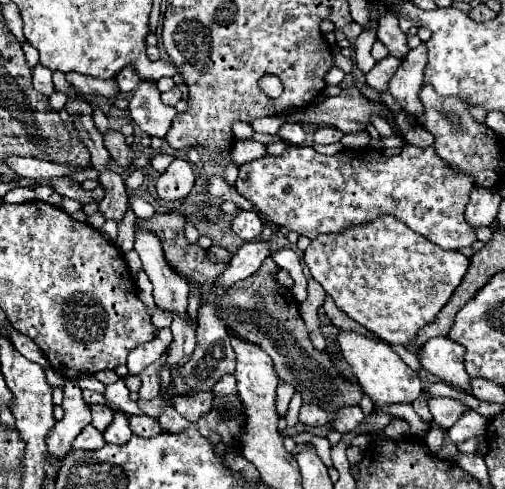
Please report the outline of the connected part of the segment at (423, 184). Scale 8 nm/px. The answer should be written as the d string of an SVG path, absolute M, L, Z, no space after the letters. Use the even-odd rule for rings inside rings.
M287 144L281 156L267 154L239 166L239 176L235 182L235 190L253 204L263 222L271 222L279 228L293 230L307 238L315 238L315 234L339 234L351 226L367 224L387 214L395 220L401 220L411 230L425 236L443 250L459 250L477 242L475 230L467 226L465 220L465 204L473 186L475 184L471 182L471 178L465 178L463 174L447 166L441 158L437 158L433 146L417 148L409 144L403 146L401 154L397 156L385 156L381 150L375 150L371 146L357 150L345 148L333 156L325 156L315 152L311 146Z

